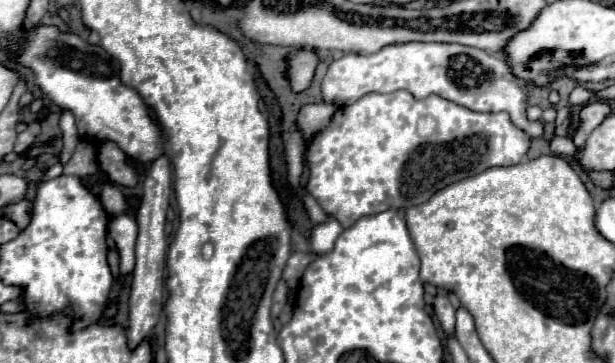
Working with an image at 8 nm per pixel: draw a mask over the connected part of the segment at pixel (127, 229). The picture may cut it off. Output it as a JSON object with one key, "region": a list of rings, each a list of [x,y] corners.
{"region":[[[119,218],[109,224],[109,236],[119,248],[119,272],[123,276],[131,274],[135,268],[135,240],[137,240],[137,222],[133,218]]]}

